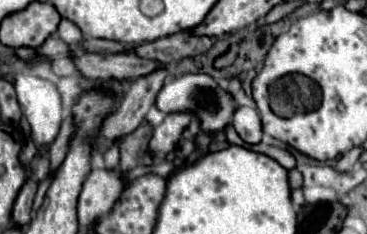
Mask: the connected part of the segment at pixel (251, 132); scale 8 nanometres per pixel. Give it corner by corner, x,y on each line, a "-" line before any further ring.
238,107
232,115
232,127
246,143
258,143
262,139
260,115
252,107

